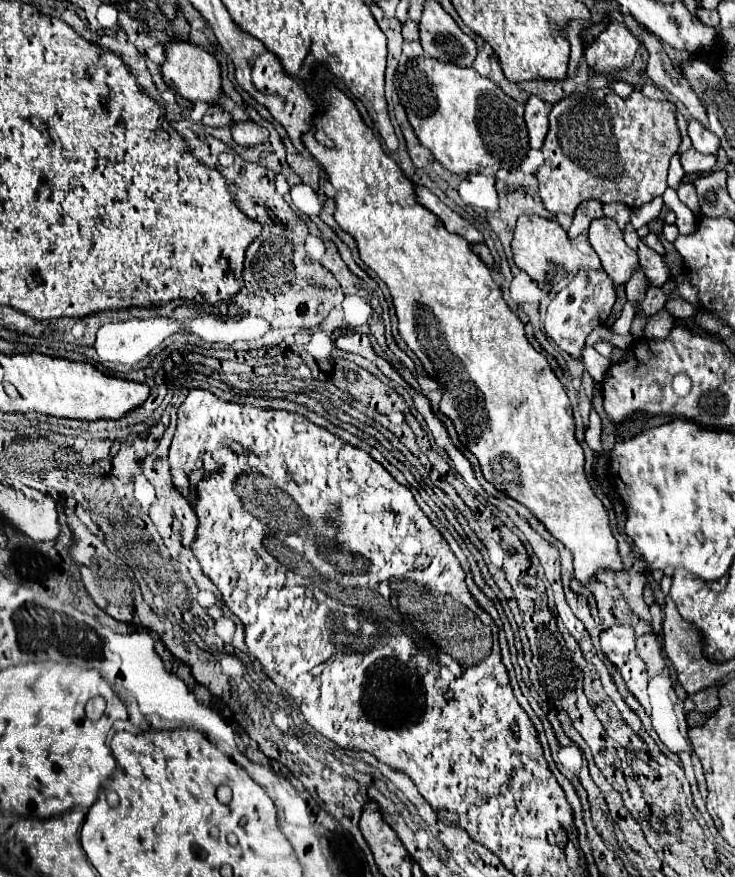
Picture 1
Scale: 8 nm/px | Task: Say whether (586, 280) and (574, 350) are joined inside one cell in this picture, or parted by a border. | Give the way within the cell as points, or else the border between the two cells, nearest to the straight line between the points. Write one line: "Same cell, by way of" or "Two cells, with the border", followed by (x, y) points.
Same cell, by way of (579, 295), (576, 335)

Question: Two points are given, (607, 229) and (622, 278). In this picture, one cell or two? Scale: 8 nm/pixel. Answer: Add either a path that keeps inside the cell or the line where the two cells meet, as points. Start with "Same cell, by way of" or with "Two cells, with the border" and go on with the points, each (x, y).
Same cell, by way of (625, 254)

